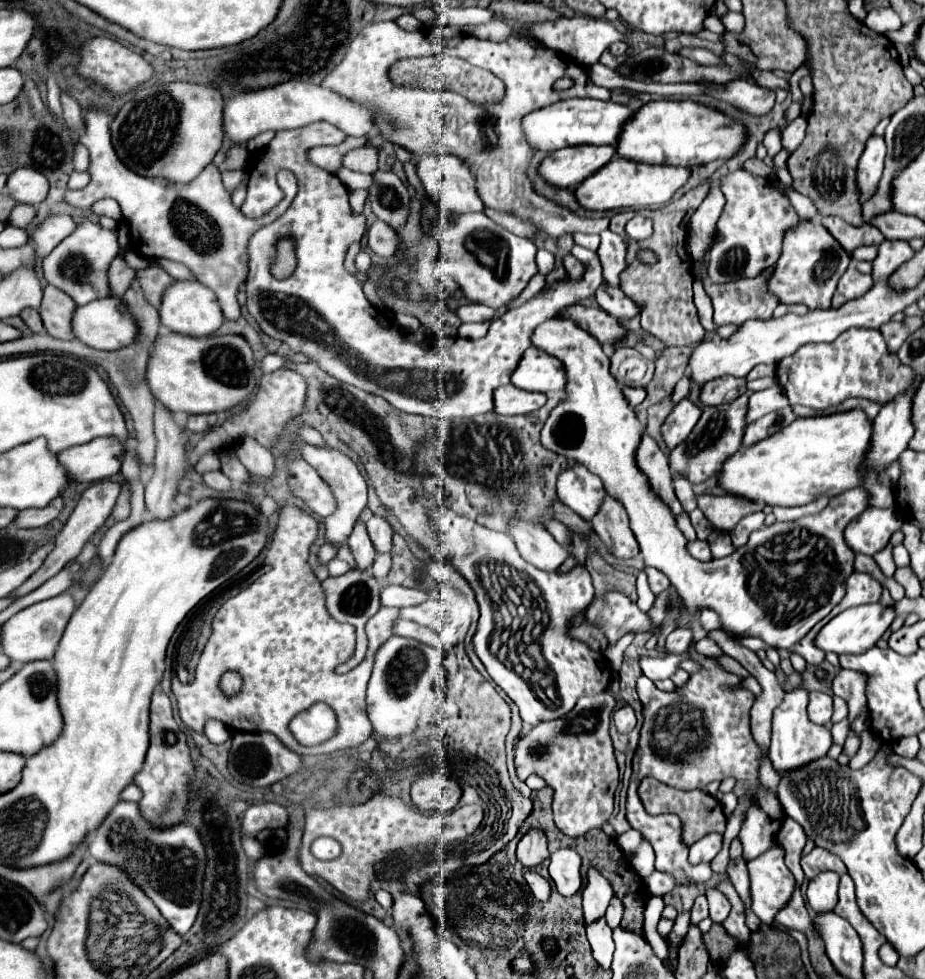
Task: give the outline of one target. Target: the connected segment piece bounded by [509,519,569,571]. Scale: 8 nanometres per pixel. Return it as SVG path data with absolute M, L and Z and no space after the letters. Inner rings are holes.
M519 519L517 523L511 523L509 533L519 547L521 557L537 569L557 571L569 557L569 551L559 545L553 535L541 525Z

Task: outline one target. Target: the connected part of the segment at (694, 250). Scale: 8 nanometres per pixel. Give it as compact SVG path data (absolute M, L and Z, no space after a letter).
M715 183L707 193L707 199L703 199L699 209L693 213L689 223L689 253L693 259L699 259L707 251L711 243L711 233L723 207L723 191L719 191L719 183Z

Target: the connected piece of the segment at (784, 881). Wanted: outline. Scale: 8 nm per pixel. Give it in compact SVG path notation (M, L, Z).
M771 847L771 851L765 851L747 863L751 875L753 913L769 927L775 923L775 915L791 901L795 891L795 877L783 857L783 847Z

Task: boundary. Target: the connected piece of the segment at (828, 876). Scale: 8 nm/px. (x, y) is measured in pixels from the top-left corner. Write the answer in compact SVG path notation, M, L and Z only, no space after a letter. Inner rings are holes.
M823 871L823 875L817 875L817 879L809 881L807 901L813 907L813 911L825 911L835 907L837 885L839 885L839 875L835 875L833 871Z

